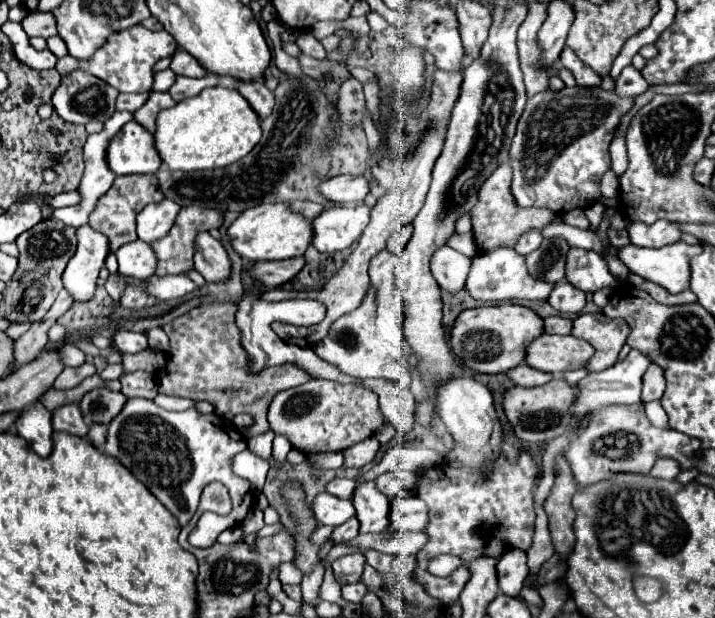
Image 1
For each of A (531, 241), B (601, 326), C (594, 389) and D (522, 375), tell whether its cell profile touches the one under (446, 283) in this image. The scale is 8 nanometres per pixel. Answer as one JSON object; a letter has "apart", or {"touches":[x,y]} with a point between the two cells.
{"A":"apart","B":"apart","C":"apart","D":"apart"}

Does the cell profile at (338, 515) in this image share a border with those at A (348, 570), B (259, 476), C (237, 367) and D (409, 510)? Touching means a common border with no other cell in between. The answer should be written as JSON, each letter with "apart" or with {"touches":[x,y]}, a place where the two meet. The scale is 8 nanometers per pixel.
{"A":"apart","B":"apart","C":"apart","D":"apart"}

